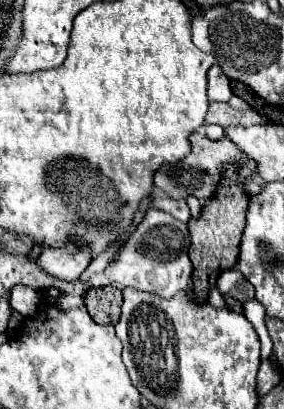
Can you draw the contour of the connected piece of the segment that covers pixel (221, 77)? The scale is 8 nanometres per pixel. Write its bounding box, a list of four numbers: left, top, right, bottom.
[208,65,232,101]

